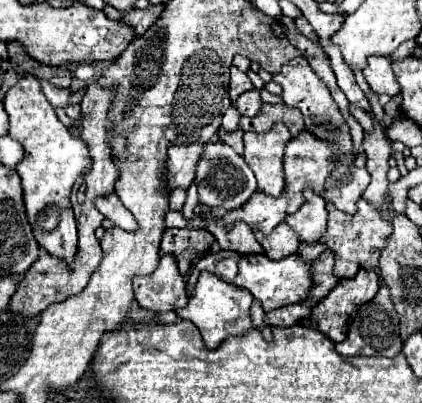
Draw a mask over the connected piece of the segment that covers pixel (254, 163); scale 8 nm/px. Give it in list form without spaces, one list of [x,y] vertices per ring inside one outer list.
[[[276,122],[266,134],[246,132],[244,134],[244,158],[258,180],[258,190],[268,196],[280,196],[284,192],[284,146],[292,134]]]

